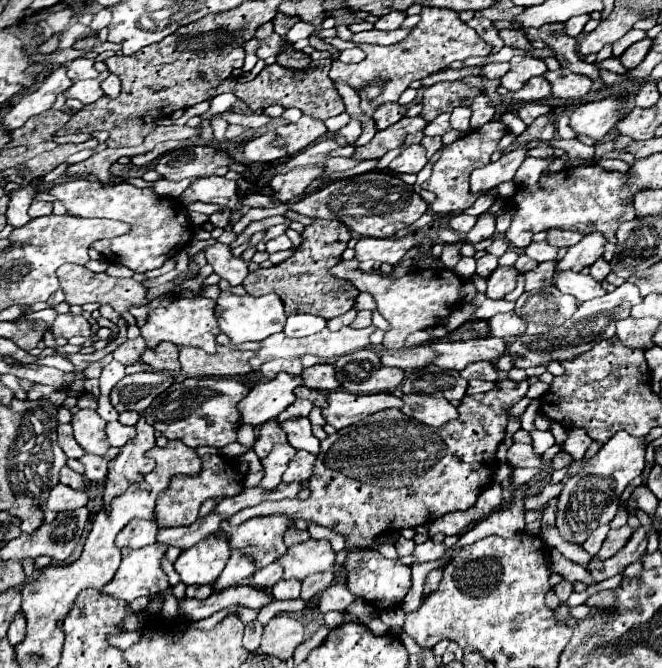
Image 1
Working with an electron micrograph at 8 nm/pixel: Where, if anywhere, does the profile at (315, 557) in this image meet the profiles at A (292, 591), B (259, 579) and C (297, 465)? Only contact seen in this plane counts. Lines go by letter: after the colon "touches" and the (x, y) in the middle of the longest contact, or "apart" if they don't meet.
A: touches (292, 579)
B: touches (282, 567)
C: apart

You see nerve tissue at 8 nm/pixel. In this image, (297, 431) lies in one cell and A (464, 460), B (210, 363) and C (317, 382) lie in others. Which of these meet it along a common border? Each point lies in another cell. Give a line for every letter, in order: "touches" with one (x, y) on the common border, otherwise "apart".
A: touches (319, 448)
B: apart
C: apart

